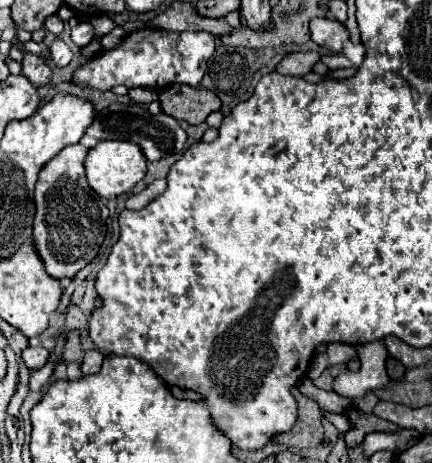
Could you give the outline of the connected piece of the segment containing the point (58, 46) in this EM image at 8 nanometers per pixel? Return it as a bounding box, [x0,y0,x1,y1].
[50,38,72,68]

